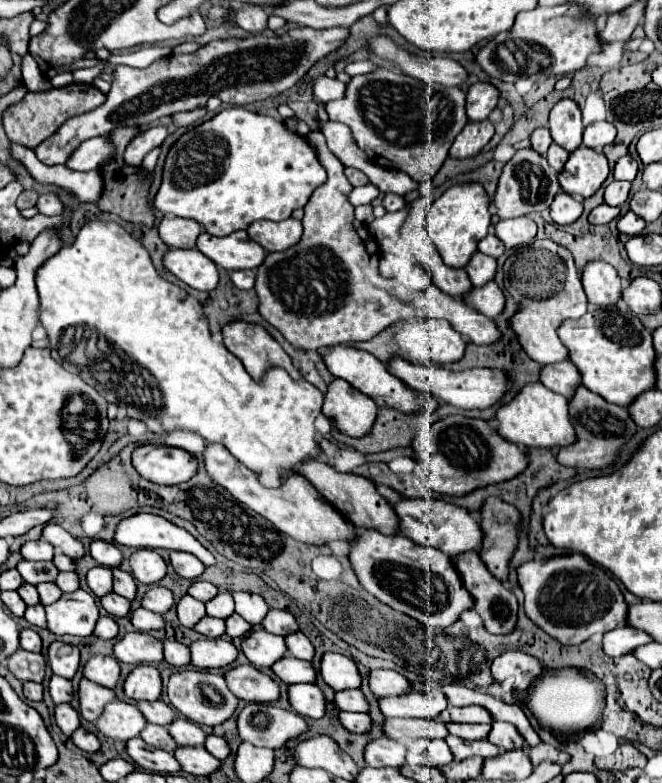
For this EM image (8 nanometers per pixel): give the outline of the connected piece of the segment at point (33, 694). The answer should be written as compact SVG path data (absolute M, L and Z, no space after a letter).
M25 682L23 684L23 694L29 700L41 700L43 698L43 686L37 682Z

